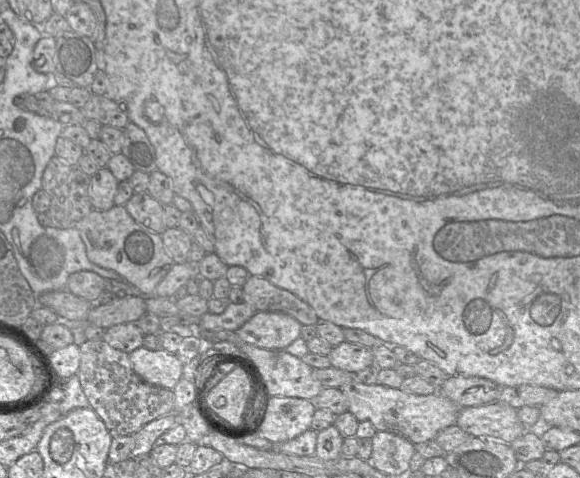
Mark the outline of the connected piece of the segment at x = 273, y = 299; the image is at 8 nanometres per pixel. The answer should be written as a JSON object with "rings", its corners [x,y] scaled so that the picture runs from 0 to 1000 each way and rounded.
{"rings":[[[431,577],[417,598],[417,630],[447,651],[493,655],[521,680],[545,680],[552,667],[521,626],[447,577]]]}

